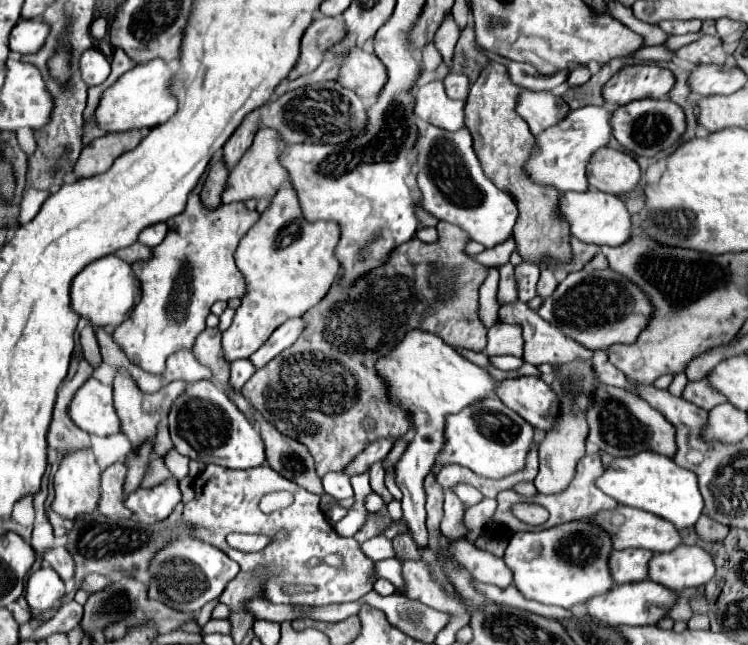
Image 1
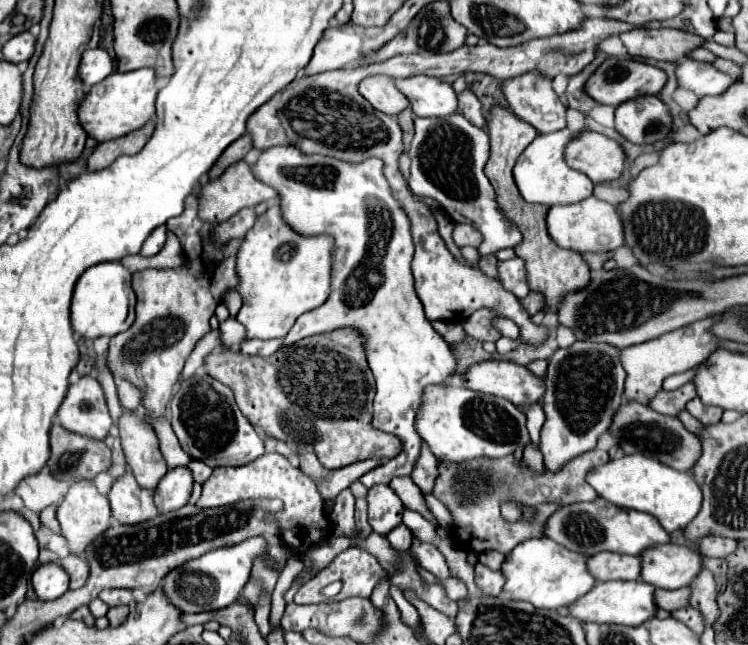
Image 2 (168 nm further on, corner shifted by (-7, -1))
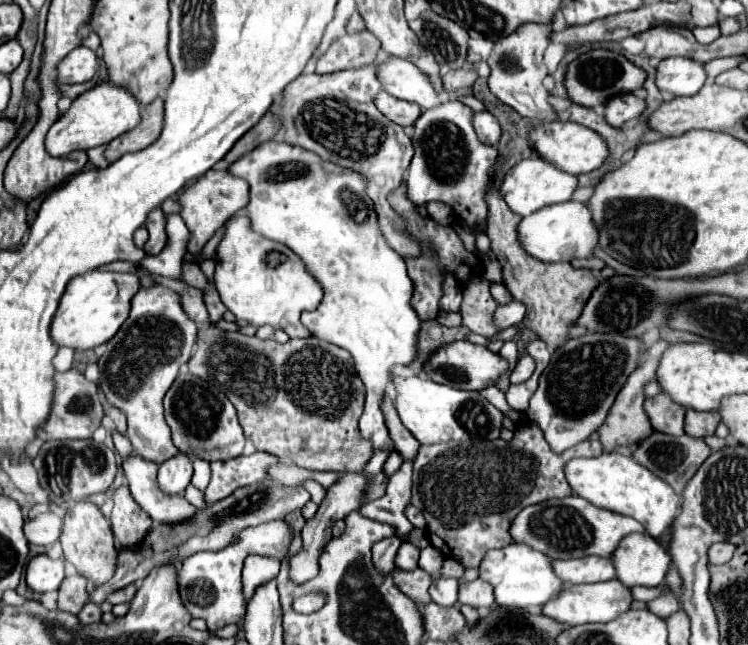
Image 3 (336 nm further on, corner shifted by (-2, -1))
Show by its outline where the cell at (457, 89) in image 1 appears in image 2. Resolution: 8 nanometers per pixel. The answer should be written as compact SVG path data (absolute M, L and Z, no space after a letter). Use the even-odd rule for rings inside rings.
M472 90L458 94L458 102L460 102L460 106L458 106L460 114L464 114L478 128L486 128L486 116L482 112L482 102L472 94Z

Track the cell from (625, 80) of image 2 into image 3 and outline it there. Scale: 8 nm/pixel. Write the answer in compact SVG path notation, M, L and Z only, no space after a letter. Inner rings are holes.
M591 50L569 64L565 76L565 88L575 104L595 108L599 104L605 104L607 98L615 94L627 94L627 92L635 92L637 88L643 88L645 78L647 78L645 70L629 62L623 54L611 50Z

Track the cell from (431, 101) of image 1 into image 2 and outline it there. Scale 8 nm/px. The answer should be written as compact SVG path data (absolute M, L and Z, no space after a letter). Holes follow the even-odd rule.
M418 74L396 80L396 88L410 100L416 116L440 118L458 110L458 98L454 88L442 78Z

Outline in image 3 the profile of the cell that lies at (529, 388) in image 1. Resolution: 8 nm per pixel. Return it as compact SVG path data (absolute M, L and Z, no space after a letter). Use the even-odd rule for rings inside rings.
M453 342L447 346L441 346L433 358L425 364L425 372L431 380L447 386L455 386L457 390L483 390L487 386L493 386L501 374L505 374L509 368L507 360L499 354L491 352L485 346L477 346L471 342Z

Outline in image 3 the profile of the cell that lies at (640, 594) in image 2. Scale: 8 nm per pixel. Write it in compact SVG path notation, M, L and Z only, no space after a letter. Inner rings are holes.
M607 580L597 584L577 584L577 586L567 586L555 598L551 598L547 606L543 606L543 614L567 626L577 626L587 622L611 622L619 614L627 612L631 608L631 602L633 602L631 590L623 586L619 580Z

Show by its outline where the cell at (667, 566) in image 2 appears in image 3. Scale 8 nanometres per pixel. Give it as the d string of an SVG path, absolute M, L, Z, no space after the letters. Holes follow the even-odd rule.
M629 534L613 552L617 580L625 586L659 586L673 564L669 552L649 534Z

